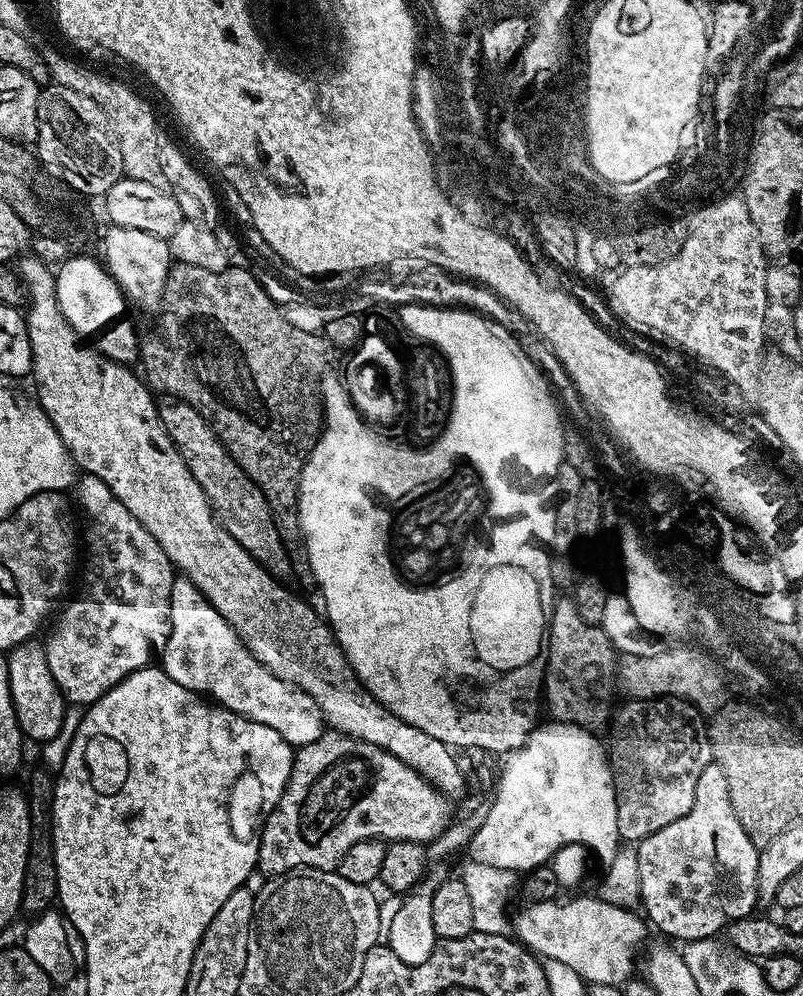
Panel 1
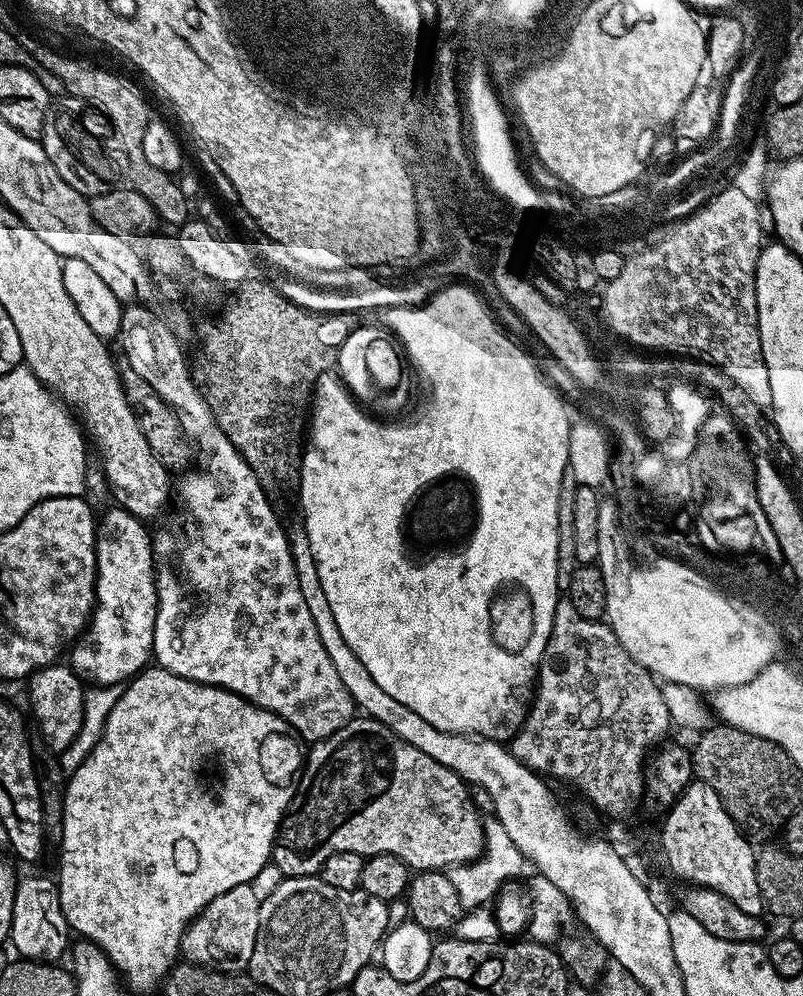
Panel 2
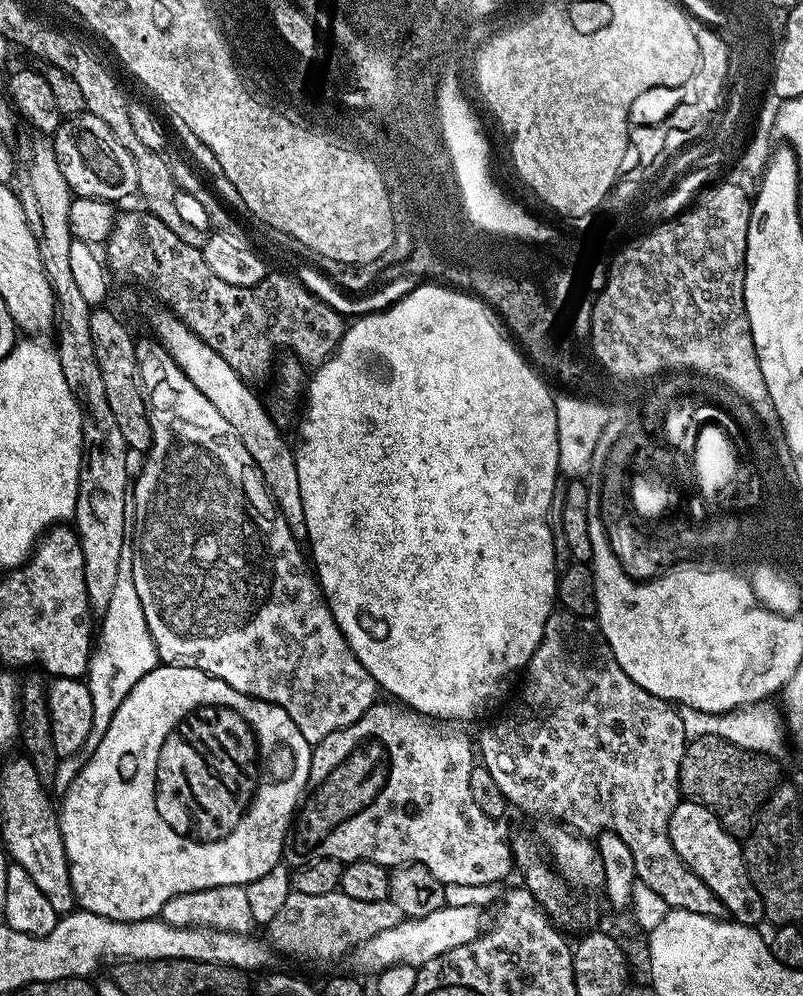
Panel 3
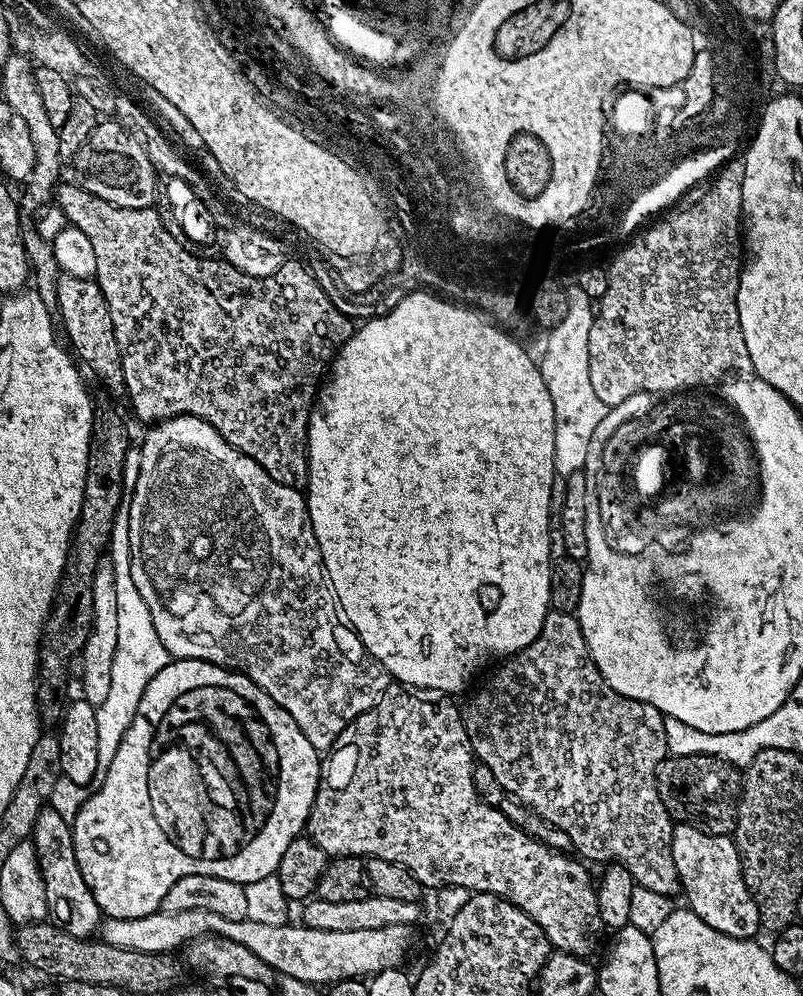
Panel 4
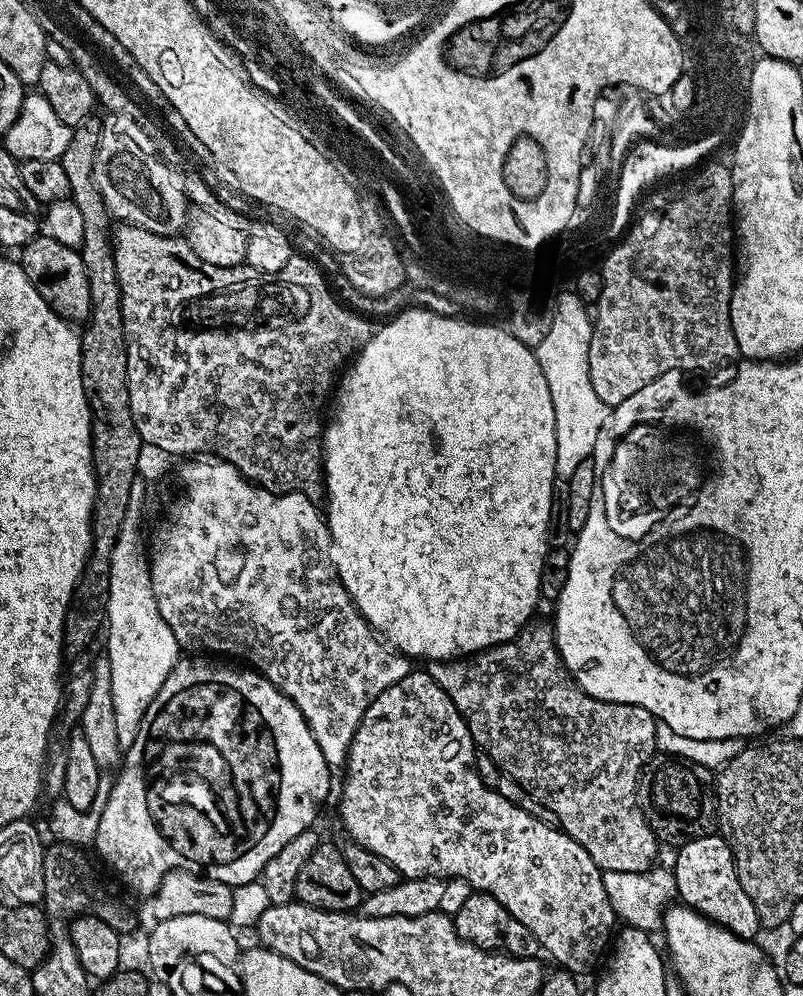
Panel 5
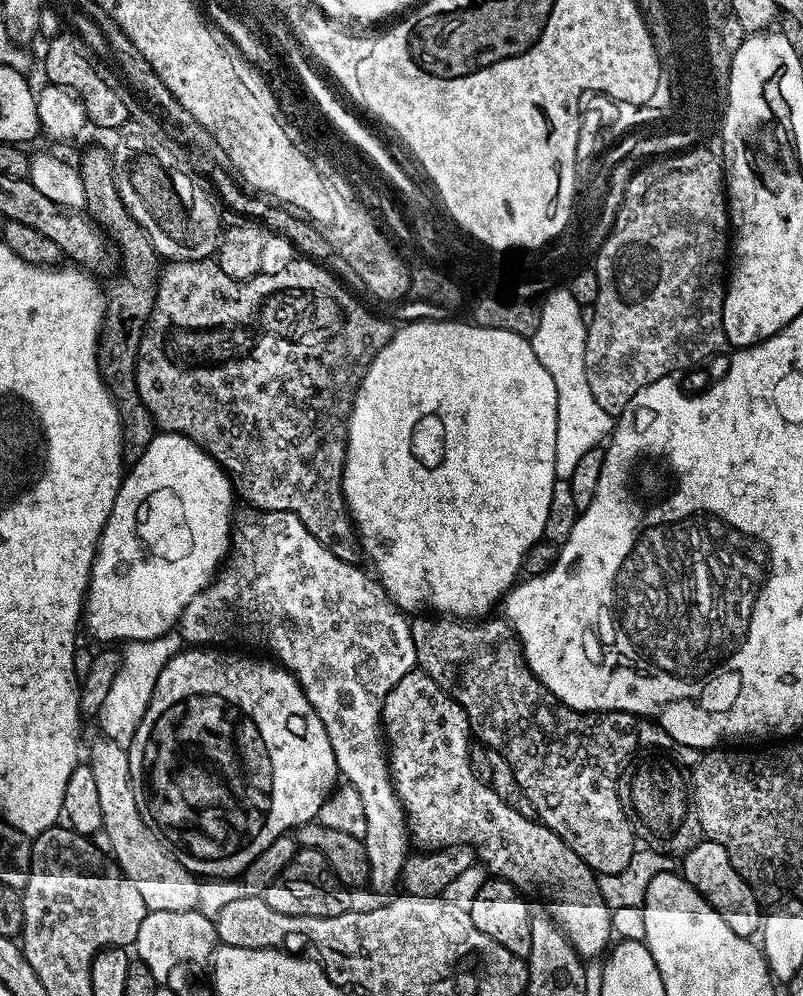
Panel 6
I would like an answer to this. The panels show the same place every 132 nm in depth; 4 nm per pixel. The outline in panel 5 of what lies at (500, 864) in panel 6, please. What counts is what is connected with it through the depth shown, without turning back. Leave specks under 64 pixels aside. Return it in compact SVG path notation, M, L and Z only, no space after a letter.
M409 670L401 680L394 682L394 686L382 690L382 694L378 694L378 698L374 698L374 702L370 702L366 714L360 720L352 744L348 748L346 761L348 781L344 784L344 797L340 800L340 816L345 830L352 835L349 837L355 843L386 858L386 862L390 862L400 871L401 877L455 878L463 880L469 889L488 893L498 902L502 902L502 906L506 906L506 910L510 910L510 914L514 914L514 918L518 918L518 922L522 922L522 926L526 926L526 930L530 930L534 934L537 945L543 951L545 948L560 963L557 965L563 971L573 974L590 971L595 966L596 959L600 955L602 955L601 957L605 955L606 949L613 939L614 929L618 924L616 912L610 906L610 898L606 898L604 872L596 865L594 858L590 858L590 854L586 854L586 850L581 844L567 836L563 828L546 822L538 822L538 818L526 814L526 810L522 810L506 798L502 798L502 794L498 794L495 787L484 785L476 769L477 753L478 749L472 741L468 723L462 718L462 714L446 694L446 690L442 690L442 686L438 686L438 682L434 682L434 678L428 671Z

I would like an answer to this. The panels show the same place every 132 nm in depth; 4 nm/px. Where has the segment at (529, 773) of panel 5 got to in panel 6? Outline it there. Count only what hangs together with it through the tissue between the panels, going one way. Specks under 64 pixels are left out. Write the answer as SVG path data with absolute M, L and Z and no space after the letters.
M432 614L417 615L411 621L411 625L419 671L425 672L430 678L434 678L434 682L438 682L438 686L442 686L446 695L454 702L458 702L458 706L464 708L465 714L468 715L471 735L485 748L502 753L506 762L510 762L510 770L514 770L514 778L518 778L518 786L522 786L526 798L530 798L541 824L545 824L550 830L554 830L554 834L562 837L566 846L570 846L570 850L574 850L574 854L578 854L578 858L586 861L592 867L593 872L600 876L618 874L622 870L626 870L632 853L637 851L638 840L633 833L632 822L624 812L622 802L618 798L616 781L619 780L620 773L631 761L628 759L631 758L632 751L638 748L637 717L633 716L631 712L579 712L563 704L557 696L550 694L548 687L529 670L528 664L524 661L524 654L520 650L520 641L517 640L515 632L508 625L508 621L503 618L492 619L488 618L483 622L469 622L443 614L437 616Z

